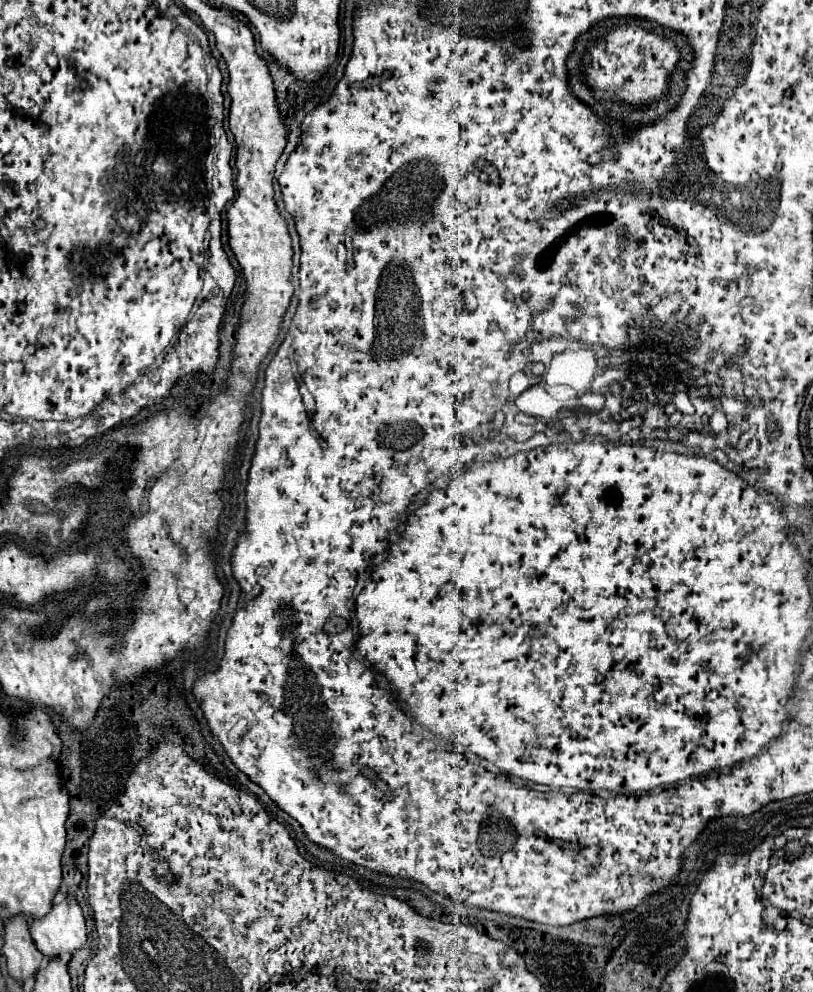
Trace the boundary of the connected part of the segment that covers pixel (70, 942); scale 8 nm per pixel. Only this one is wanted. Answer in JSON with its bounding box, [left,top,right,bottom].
[30,896,88,962]

